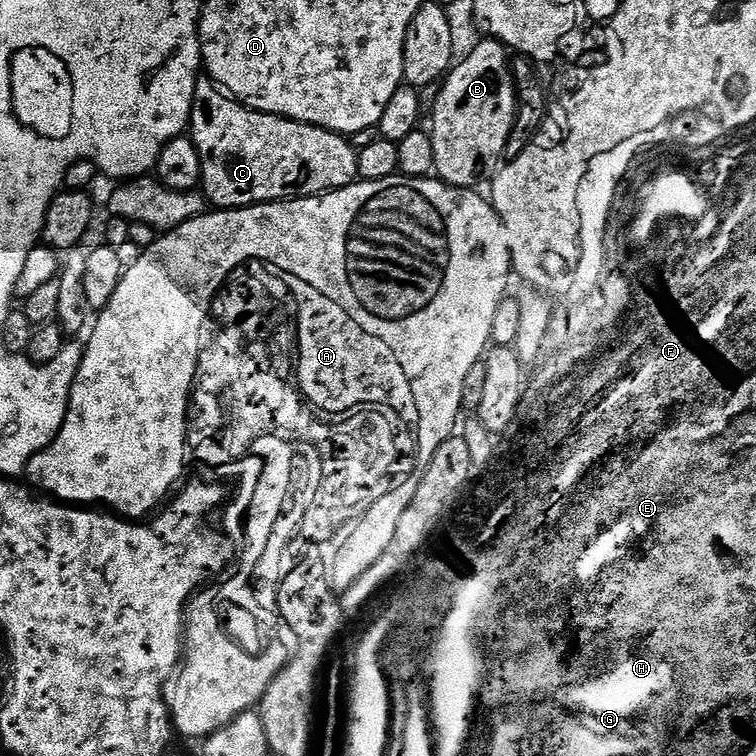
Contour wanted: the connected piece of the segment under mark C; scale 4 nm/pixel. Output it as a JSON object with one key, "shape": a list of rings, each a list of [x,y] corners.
{"shape":[[[211,78],[196,81],[190,139],[202,158],[202,192],[207,197],[207,203],[216,210],[251,208],[254,204],[319,196],[336,188],[344,188],[357,179],[357,149],[351,148],[341,133],[315,128],[313,124],[300,124],[297,120],[287,120],[285,116],[255,112],[221,90]]]}

